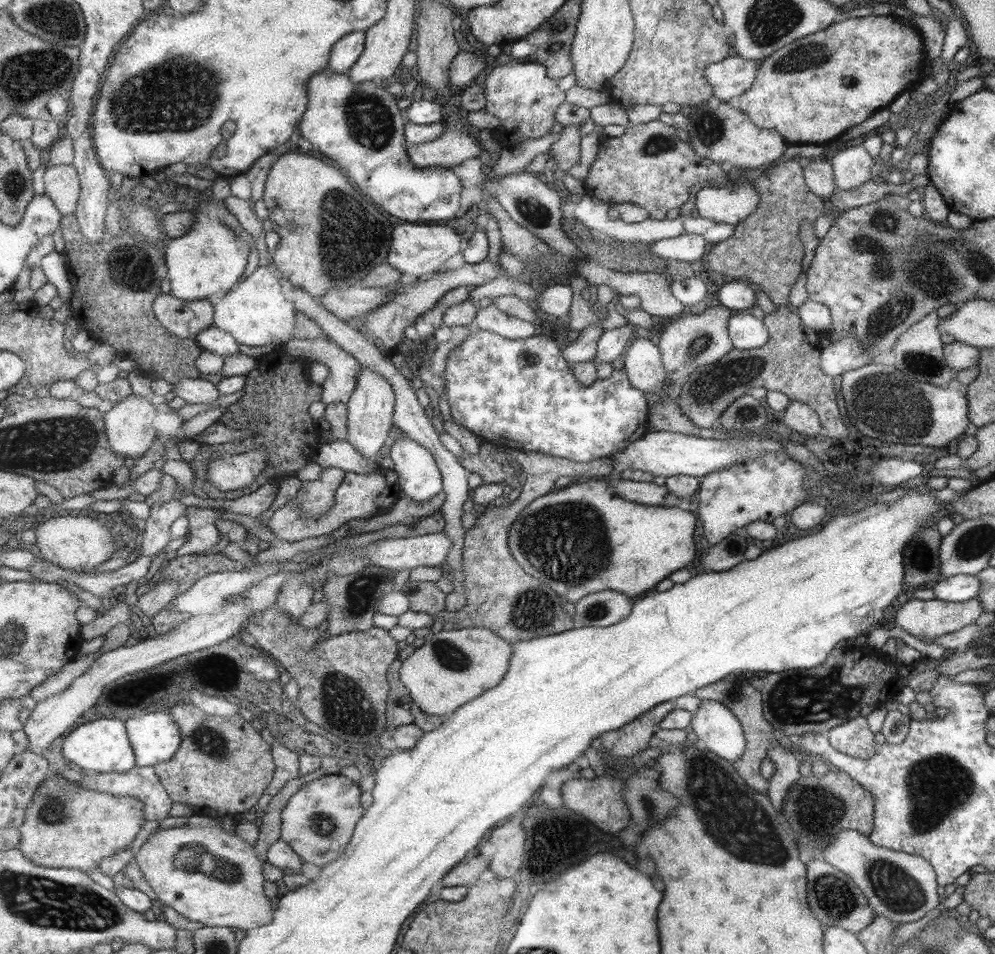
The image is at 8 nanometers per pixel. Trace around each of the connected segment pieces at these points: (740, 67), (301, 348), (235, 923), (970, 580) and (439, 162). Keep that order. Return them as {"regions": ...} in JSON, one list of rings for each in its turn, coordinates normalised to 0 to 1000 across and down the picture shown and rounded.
{"regions":[[[[733,59],[723,65],[710,69],[708,78],[716,90],[716,101],[723,106],[744,102],[760,84],[761,67],[753,62]]],[[[331,351],[319,356],[294,354],[286,361],[288,370],[295,374],[307,375],[311,379],[319,378],[331,386],[331,393],[324,403],[326,413],[324,421],[327,425],[336,421],[349,423],[359,409],[362,379],[350,369],[347,369]]],[[[186,865],[154,872],[135,901],[158,942],[194,966],[246,976],[274,966],[276,954],[272,942],[266,939],[266,904],[261,893],[222,866],[192,868]]],[[[959,603],[944,607],[934,614],[940,624],[939,629],[954,632],[968,632],[981,627],[984,621],[984,609],[978,603]]],[[[449,138],[435,149],[410,153],[410,160],[422,177],[444,175],[456,178],[467,168],[487,165],[482,147],[465,138]]]]}

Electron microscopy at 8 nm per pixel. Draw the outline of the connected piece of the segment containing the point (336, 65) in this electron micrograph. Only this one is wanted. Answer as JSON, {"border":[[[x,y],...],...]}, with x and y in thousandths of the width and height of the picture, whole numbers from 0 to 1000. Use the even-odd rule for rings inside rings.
{"border":[[[355,34],[345,39],[334,52],[330,72],[340,77],[351,77],[363,61],[368,49],[368,34]]]}

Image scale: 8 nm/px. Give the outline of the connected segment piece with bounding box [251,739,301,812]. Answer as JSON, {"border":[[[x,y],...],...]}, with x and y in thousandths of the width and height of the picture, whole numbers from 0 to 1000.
{"border":[[[275,776],[273,779],[273,789],[277,799],[277,814],[266,829],[262,839],[255,844],[252,850],[267,850],[270,842],[282,830],[289,820],[296,818],[303,812],[302,809],[302,789],[288,784],[282,777]]]}

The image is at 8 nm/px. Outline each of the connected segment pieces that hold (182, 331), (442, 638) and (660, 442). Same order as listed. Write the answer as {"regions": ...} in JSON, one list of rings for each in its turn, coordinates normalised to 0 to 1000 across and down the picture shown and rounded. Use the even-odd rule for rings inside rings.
{"regions":[[[[173,307],[163,308],[155,317],[157,332],[175,351],[197,354],[199,348],[215,341],[216,314],[182,314]]],[[[444,659],[439,664],[432,664],[425,677],[407,686],[403,711],[422,744],[429,748],[451,748],[502,718],[515,686],[515,675],[508,673],[493,660]]],[[[656,452],[648,454],[646,459],[633,463],[626,472],[620,473],[611,480],[615,482],[615,499],[621,500],[624,493],[644,493],[655,499],[670,501],[682,497],[703,500],[715,497],[718,493],[748,483],[758,481],[761,477],[780,475],[788,472],[784,470],[779,459],[766,458],[762,461],[749,460],[707,460],[696,456],[686,456],[672,452]]]]}

